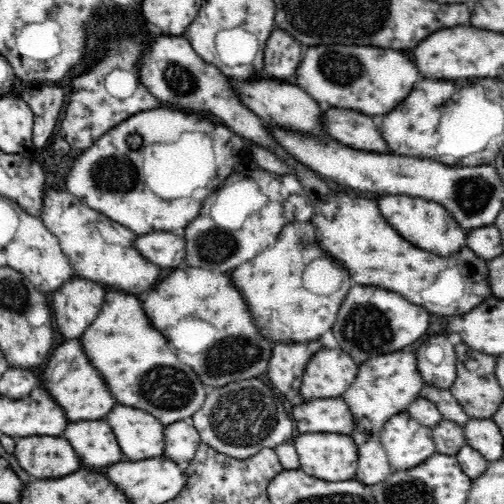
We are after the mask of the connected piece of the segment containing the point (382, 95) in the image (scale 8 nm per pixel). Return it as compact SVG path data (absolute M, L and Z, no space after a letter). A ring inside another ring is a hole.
M320 45L308 48L303 52L302 61L294 74L296 85L316 101L324 102L324 106L332 104L332 107L370 114L377 119L395 109L411 93L416 80L420 80L418 68L406 54L393 48L384 50L380 47L356 45ZM344 80L348 80L348 86L336 86Z

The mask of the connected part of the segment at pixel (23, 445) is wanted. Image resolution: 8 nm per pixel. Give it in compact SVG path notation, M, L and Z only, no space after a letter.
M27 436L15 439L15 452L22 468L44 480L60 478L80 470L80 460L66 438L60 436Z

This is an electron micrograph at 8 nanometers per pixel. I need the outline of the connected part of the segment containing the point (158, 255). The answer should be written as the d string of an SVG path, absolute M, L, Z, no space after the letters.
M152 232L138 236L136 248L144 258L162 268L178 266L186 258L186 241L175 232Z

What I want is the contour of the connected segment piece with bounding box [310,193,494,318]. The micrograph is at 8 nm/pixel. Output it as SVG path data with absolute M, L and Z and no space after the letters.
M331 193L324 202L317 202L314 216L311 220L318 233L318 243L327 256L345 266L347 277L355 284L382 288L400 294L412 304L418 304L431 314L460 316L468 314L472 308L480 306L486 298L494 298L490 284L487 280L489 262L476 255L470 247L461 248L458 252L440 257L430 251L423 251L401 237L394 227L380 213L378 199L358 197L350 198L348 195Z

